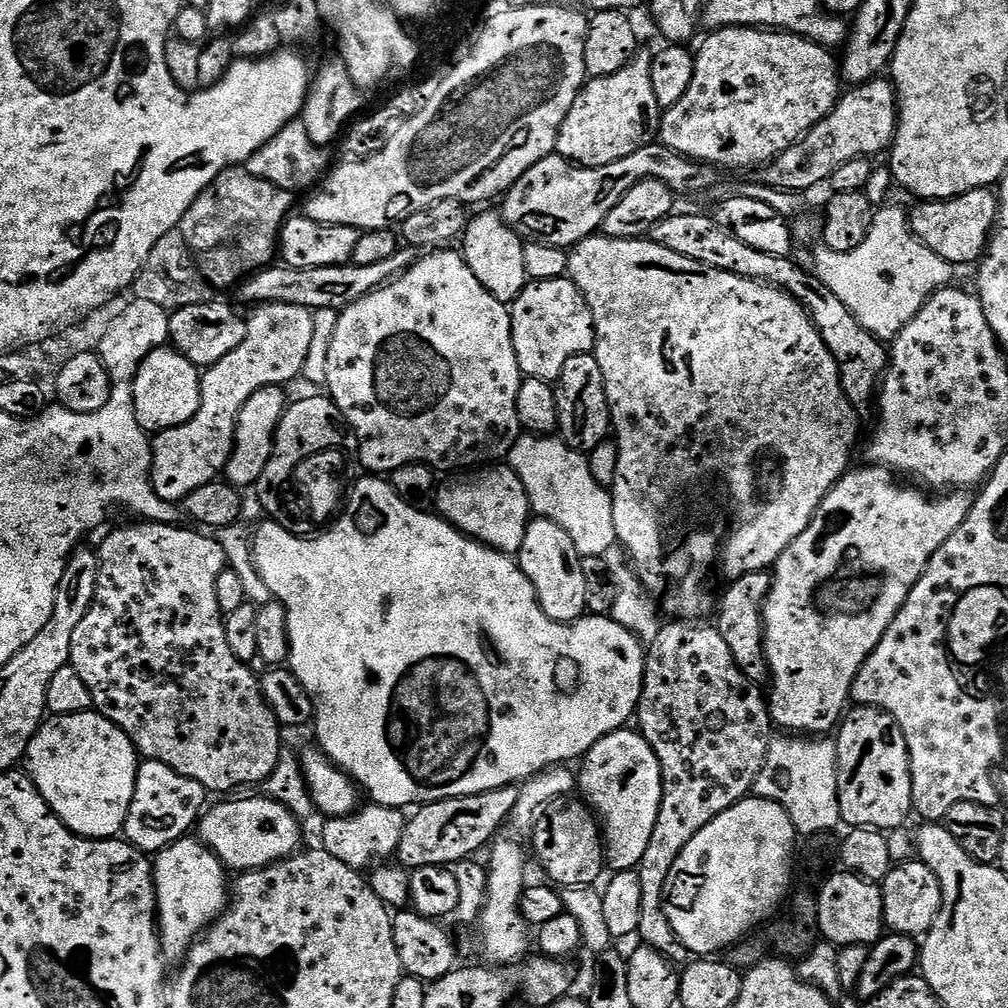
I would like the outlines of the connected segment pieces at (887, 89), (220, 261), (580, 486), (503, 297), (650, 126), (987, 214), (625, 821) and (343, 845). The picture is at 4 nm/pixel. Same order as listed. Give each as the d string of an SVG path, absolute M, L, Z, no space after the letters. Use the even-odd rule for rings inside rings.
M873 78L848 91L841 95L834 110L800 137L797 144L759 169L759 183L765 188L803 194L819 184L827 185L838 166L846 166L846 162L859 156L876 158L879 152L887 153L891 149L896 124L900 121L896 109L896 87L891 79Z
M244 166L227 168L216 179L214 192L220 196L205 194L193 202L190 210L186 210L183 220L180 221L178 230L186 238L192 257L196 260L198 270L204 275L206 282L216 290L232 287L235 289L252 273L267 268L273 263L278 252L280 228L293 211L293 197L283 192L281 188L275 188L270 182L250 174ZM240 222L244 222L244 234L230 236L234 234L234 228ZM248 234L256 234L256 236L248 236ZM232 240L236 244L230 244ZM218 246L228 246L230 252L204 254L206 248L218 248Z
M521 434L506 457L509 468L515 470L522 486L528 495L528 507L539 519L558 522L566 534L574 541L574 546L578 546L581 557L609 555L608 551L617 547L618 541L614 530L614 506L612 505L612 493L609 489L603 488L590 474L590 466L585 453L576 452L571 446L565 444L563 440L555 435L534 436L531 434Z
M496 211L480 212L477 216L475 213L464 230L463 244L462 255L466 266L474 270L474 278L478 278L478 282L482 282L482 286L486 286L486 290L498 298L498 302L511 306L518 294L522 294L522 290L530 283L524 258L525 241L504 221L503 215Z
M637 54L618 74L589 79L581 88L556 139L556 152L565 160L581 168L597 168L618 162L618 158L626 158L626 154L634 154L642 146L657 143L662 110L650 83L652 56L644 55Z
M992 188L970 190L966 194L954 197L953 200L925 200L917 205L917 208L911 209L910 212L912 232L923 244L930 246L930 250L934 250L938 258L946 258L946 262L954 266L975 265L979 261L984 251L988 249L988 241L991 240L996 226L996 217L1000 215L998 196Z
M621 730L604 736L583 757L578 768L578 788L583 799L587 801L593 812L596 813L602 825L604 838L604 855L606 864L613 873L631 872L639 869L642 854L646 854L646 846L650 846L650 834L654 834L654 822L658 822L658 810L662 802L662 774L660 763L654 750L644 741L639 731Z
M373 804L365 806L367 807L361 807L349 816L327 819L322 828L322 841L320 841L324 851L333 854L334 858L359 872L395 855L397 846L401 844L408 817L403 809Z

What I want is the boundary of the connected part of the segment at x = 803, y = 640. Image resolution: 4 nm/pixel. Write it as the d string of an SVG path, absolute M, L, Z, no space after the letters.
M879 466L863 467L853 467L845 472L841 480L832 487L830 494L826 494L822 506L818 506L810 526L806 526L806 530L802 530L802 534L798 538L794 538L794 542L790 542L790 546L786 546L786 550L780 555L778 562L770 572L772 588L768 592L767 600L762 605L762 639L764 652L768 656L770 685L772 684L772 696L770 692L772 722L777 729L788 734L828 734L828 731L831 733L839 725L849 707L854 678L858 674L858 670L862 670L862 666L866 662L866 658L870 658L874 646L878 646L878 642L882 642L882 634L886 634L890 622L894 622L898 610L902 610L910 590L914 590L918 578L922 578L930 558L934 558L934 554L950 538L950 534L954 534L958 530L958 526L962 526L962 522L966 522L974 503L973 497L964 490L952 490L947 494L929 494L916 486L900 488L899 482L896 481L899 479L889 469Z

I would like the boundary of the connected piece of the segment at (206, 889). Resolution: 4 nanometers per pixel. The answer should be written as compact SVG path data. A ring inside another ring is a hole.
M196 838L175 840L155 853L152 873L156 883L156 922L160 930L160 948L164 951L165 961L180 962L228 907L230 876L223 862Z

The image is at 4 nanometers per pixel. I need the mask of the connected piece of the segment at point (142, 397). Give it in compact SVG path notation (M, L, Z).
M171 346L155 348L144 359L132 382L134 410L144 431L155 434L190 422L190 418L194 418L194 414L198 414L201 375L201 369L191 364L175 348Z

